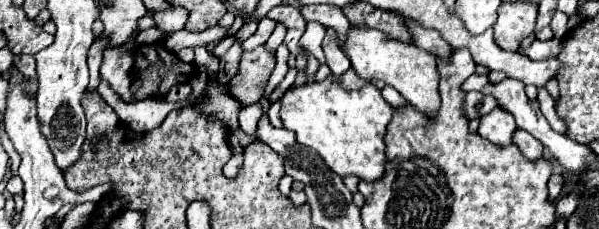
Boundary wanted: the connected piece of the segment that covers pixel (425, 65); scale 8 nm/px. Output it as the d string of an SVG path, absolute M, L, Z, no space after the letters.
M350 29L348 41L344 43L344 51L352 61L352 67L364 81L380 79L386 85L392 85L400 91L422 115L436 117L440 109L440 93L438 93L438 65L436 57L418 49L416 45L408 45L396 39L386 39L382 31L376 29Z

